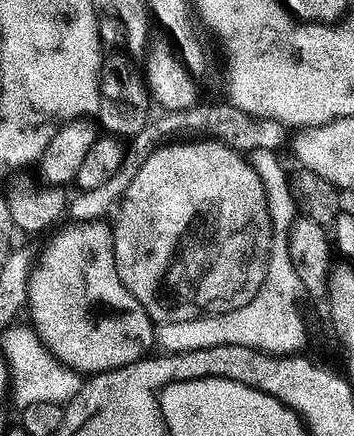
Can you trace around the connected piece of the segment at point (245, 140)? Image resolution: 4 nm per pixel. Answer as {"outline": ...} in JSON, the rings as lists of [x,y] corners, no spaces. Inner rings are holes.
{"outline":[[[221,100],[218,106],[204,106],[198,104],[192,110],[184,112],[165,112],[160,115],[162,118],[154,117],[148,121],[146,126],[137,135],[130,137],[127,142],[125,159],[121,161],[121,166],[115,174],[99,184],[99,188],[82,190],[74,193],[67,202],[67,214],[70,219],[92,221],[101,220],[106,217],[105,213],[121,201],[121,197],[127,192],[131,180],[135,180],[135,172],[143,168],[147,156],[156,150],[158,146],[168,143],[174,136],[193,136],[196,130],[206,130],[208,137],[214,142],[222,142],[224,146],[238,152],[252,152],[254,150],[278,151],[279,146],[287,140],[287,128],[281,122],[276,122],[270,118],[256,118],[239,108],[235,108],[228,100]],[[181,133],[181,134],[177,134]],[[172,134],[177,134],[173,135]],[[286,134],[286,138],[285,138]]]}

